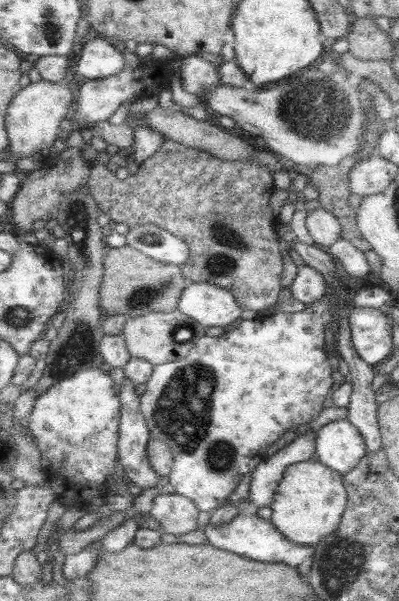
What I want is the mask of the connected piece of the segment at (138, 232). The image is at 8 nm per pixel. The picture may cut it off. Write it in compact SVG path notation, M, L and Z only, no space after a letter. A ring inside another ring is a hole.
M154 224L129 228L127 244L165 264L183 266L189 261L190 248L185 240Z

